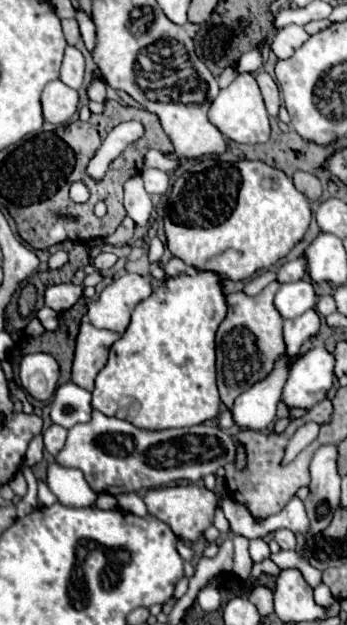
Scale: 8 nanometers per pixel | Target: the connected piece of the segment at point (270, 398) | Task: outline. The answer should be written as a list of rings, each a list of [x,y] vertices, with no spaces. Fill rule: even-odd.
[[[287,357],[279,359],[275,371],[265,381],[255,383],[255,387],[235,399],[235,405],[231,407],[235,425],[239,425],[241,429],[263,431],[269,423],[275,421],[277,403],[281,401],[281,391],[289,373],[285,363]]]

